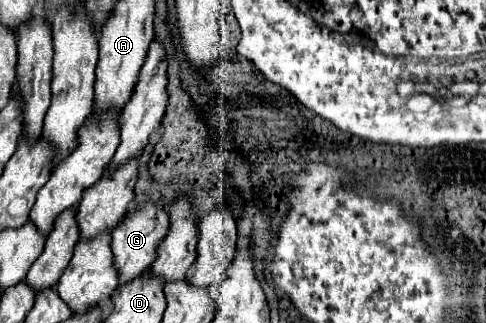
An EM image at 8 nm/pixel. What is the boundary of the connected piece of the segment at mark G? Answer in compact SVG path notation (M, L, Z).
M152 202L136 210L134 216L122 220L122 224L112 234L112 254L114 254L114 266L118 272L118 284L128 284L128 280L132 282L136 280L136 276L146 274L150 270L150 266L158 256L158 246L162 238L168 236L168 230L170 230L168 214Z

